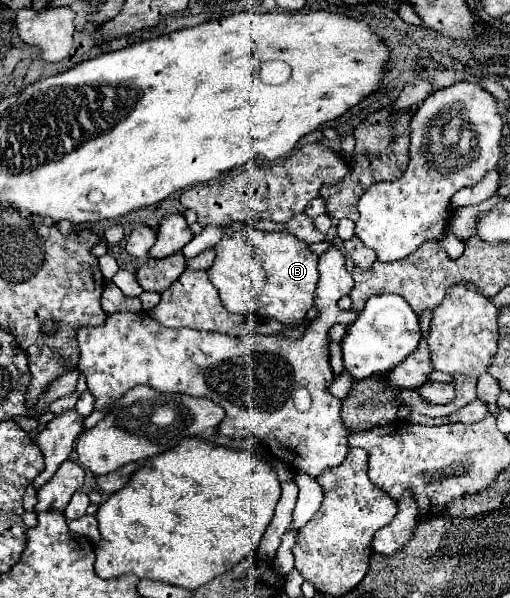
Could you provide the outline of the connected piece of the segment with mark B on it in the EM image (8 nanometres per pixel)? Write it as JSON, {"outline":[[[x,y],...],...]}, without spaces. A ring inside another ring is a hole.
{"outline":[[[244,226],[232,234],[224,234],[214,246],[216,258],[208,270],[210,282],[218,288],[222,306],[230,314],[256,314],[262,320],[276,320],[284,328],[296,328],[306,320],[306,312],[314,306],[314,294],[318,284],[318,260],[320,256],[310,250],[310,246],[290,232],[264,232],[258,228]]]}

